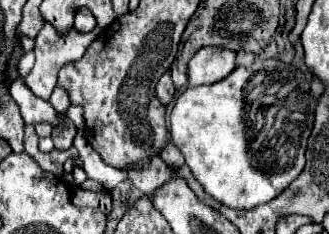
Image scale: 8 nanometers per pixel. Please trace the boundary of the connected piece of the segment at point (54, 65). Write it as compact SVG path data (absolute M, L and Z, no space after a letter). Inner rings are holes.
M45 24L43 30L35 38L35 66L31 72L23 78L25 86L39 98L49 100L55 84L57 84L57 72L63 64L81 60L85 54L87 46L95 40L99 30L95 28L93 32L77 32L75 28L59 36L51 24Z

